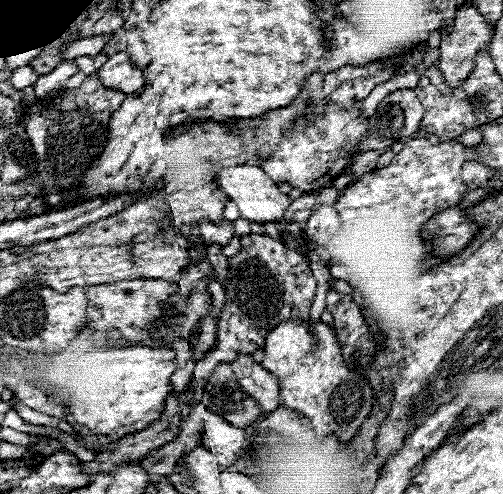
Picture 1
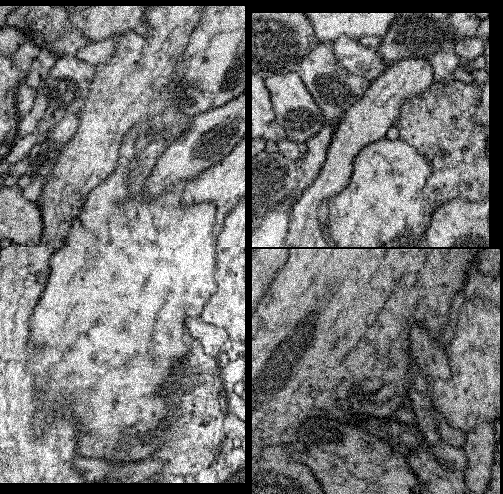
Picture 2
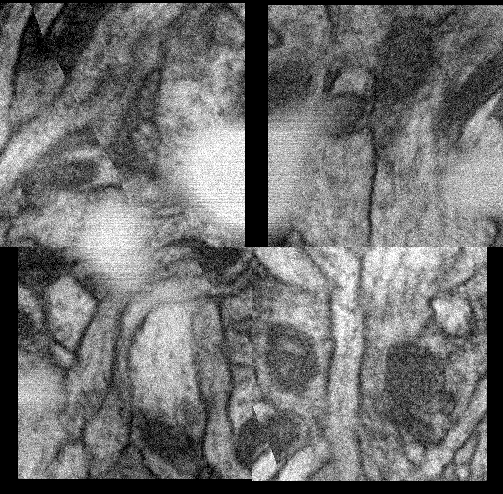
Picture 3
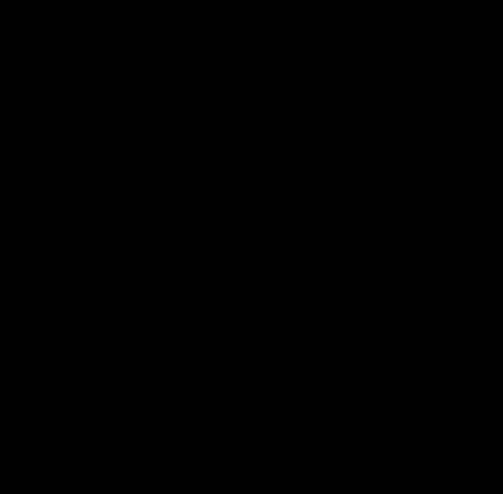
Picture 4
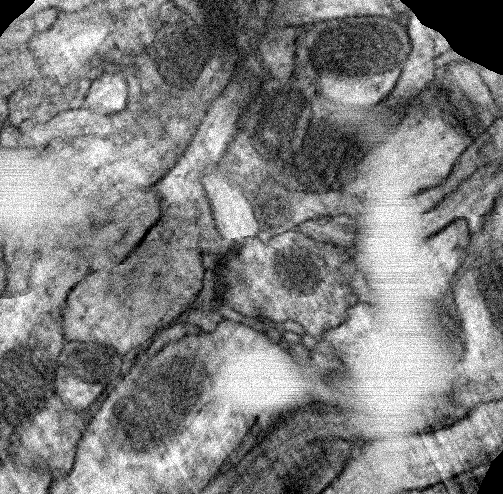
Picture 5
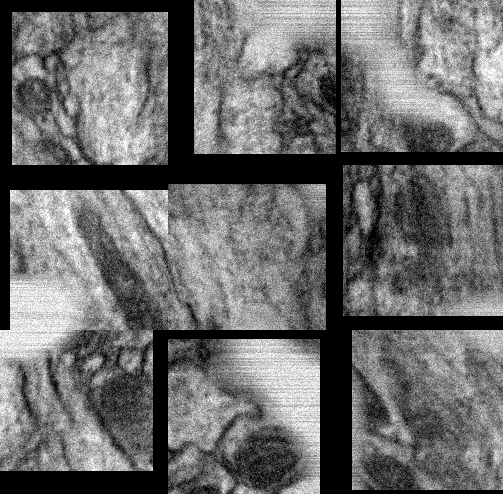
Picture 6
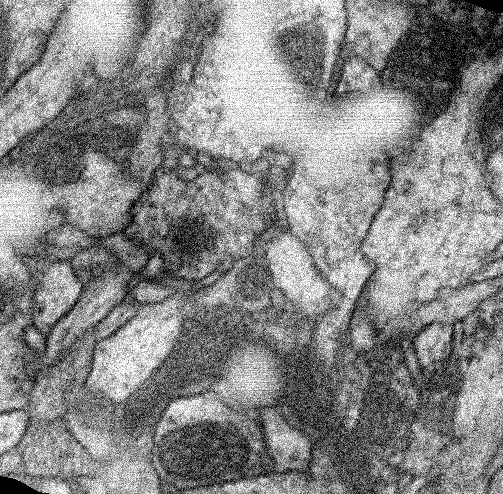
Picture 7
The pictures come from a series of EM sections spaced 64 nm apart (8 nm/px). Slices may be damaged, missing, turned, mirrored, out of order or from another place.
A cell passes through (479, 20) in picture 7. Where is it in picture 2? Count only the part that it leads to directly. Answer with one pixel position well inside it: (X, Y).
(123, 10)

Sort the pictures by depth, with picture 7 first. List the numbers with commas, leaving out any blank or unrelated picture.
7, 5, 3, 1, 6, 2

